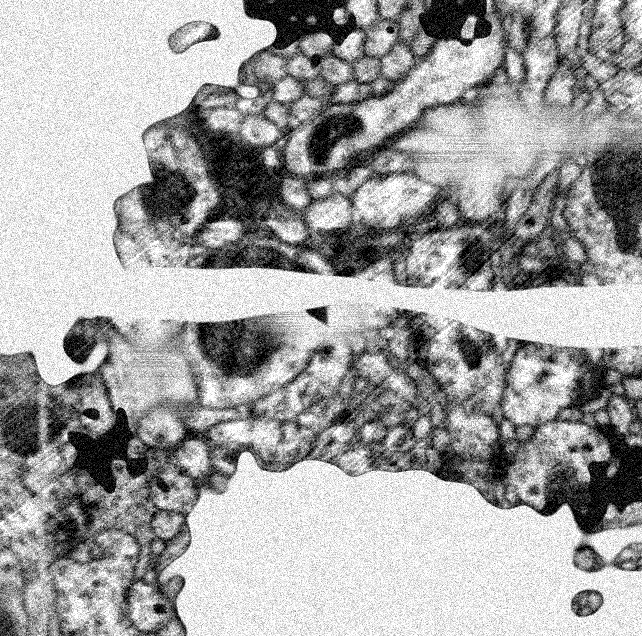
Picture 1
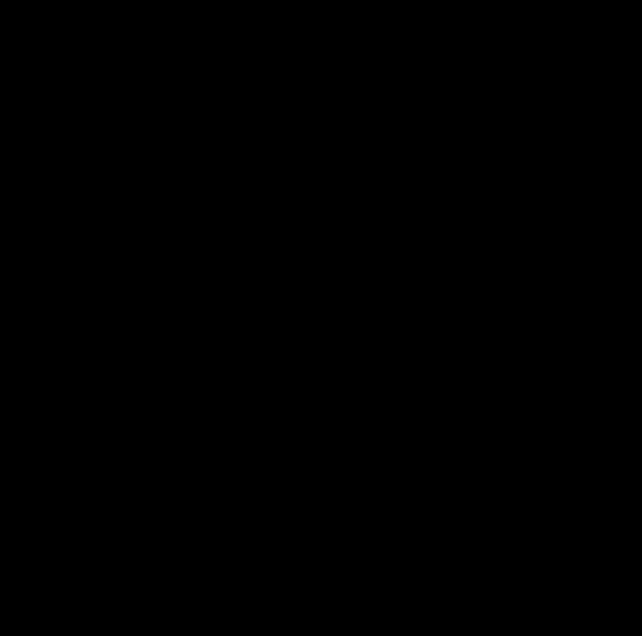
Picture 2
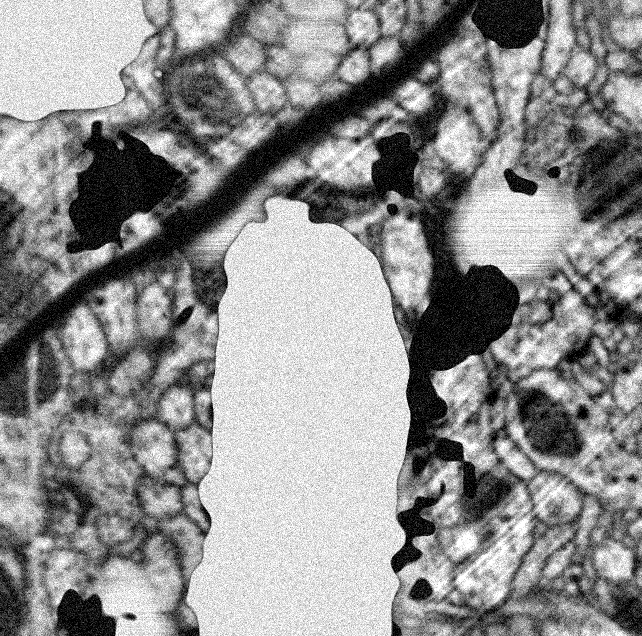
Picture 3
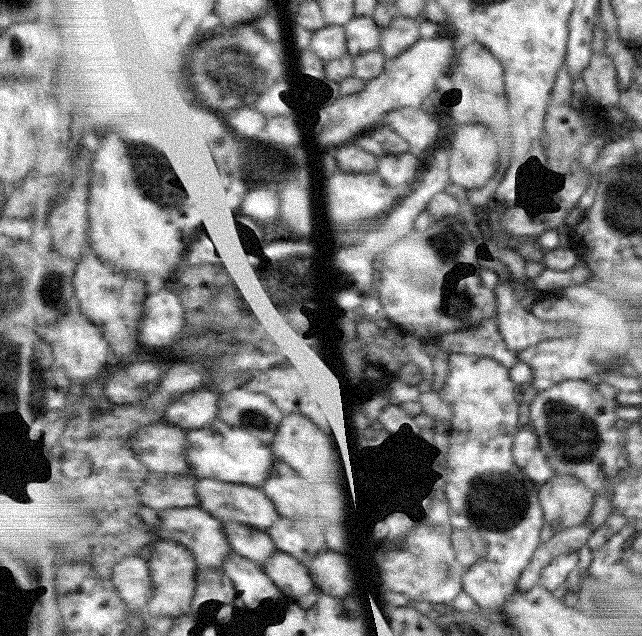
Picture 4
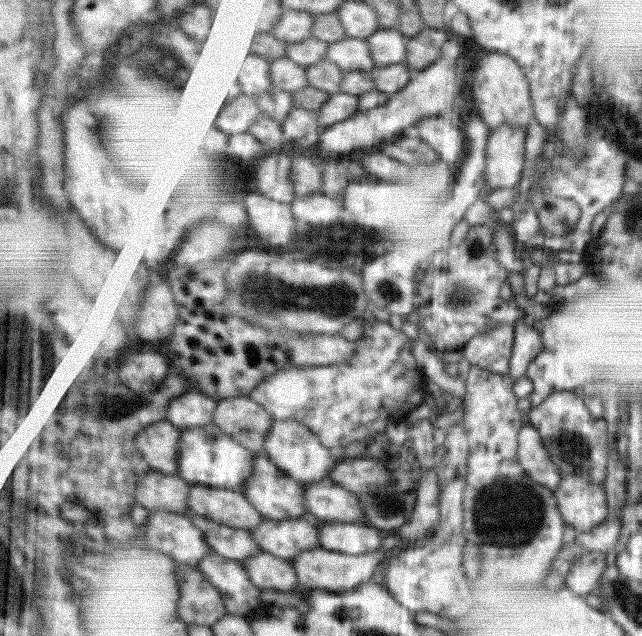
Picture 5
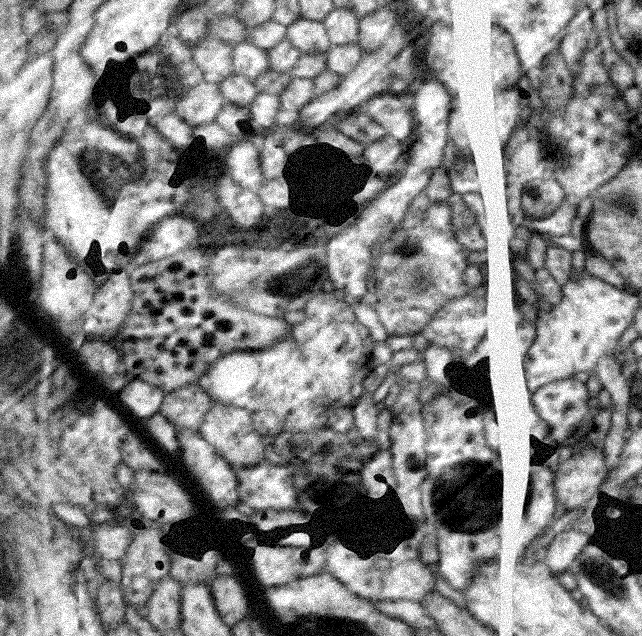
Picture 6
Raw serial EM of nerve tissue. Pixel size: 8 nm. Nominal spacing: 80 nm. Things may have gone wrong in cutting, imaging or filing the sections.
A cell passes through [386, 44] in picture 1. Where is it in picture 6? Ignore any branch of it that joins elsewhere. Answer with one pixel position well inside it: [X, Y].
[343, 25]

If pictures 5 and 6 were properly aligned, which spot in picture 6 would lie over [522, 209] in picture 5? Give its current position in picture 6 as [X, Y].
[510, 189]

